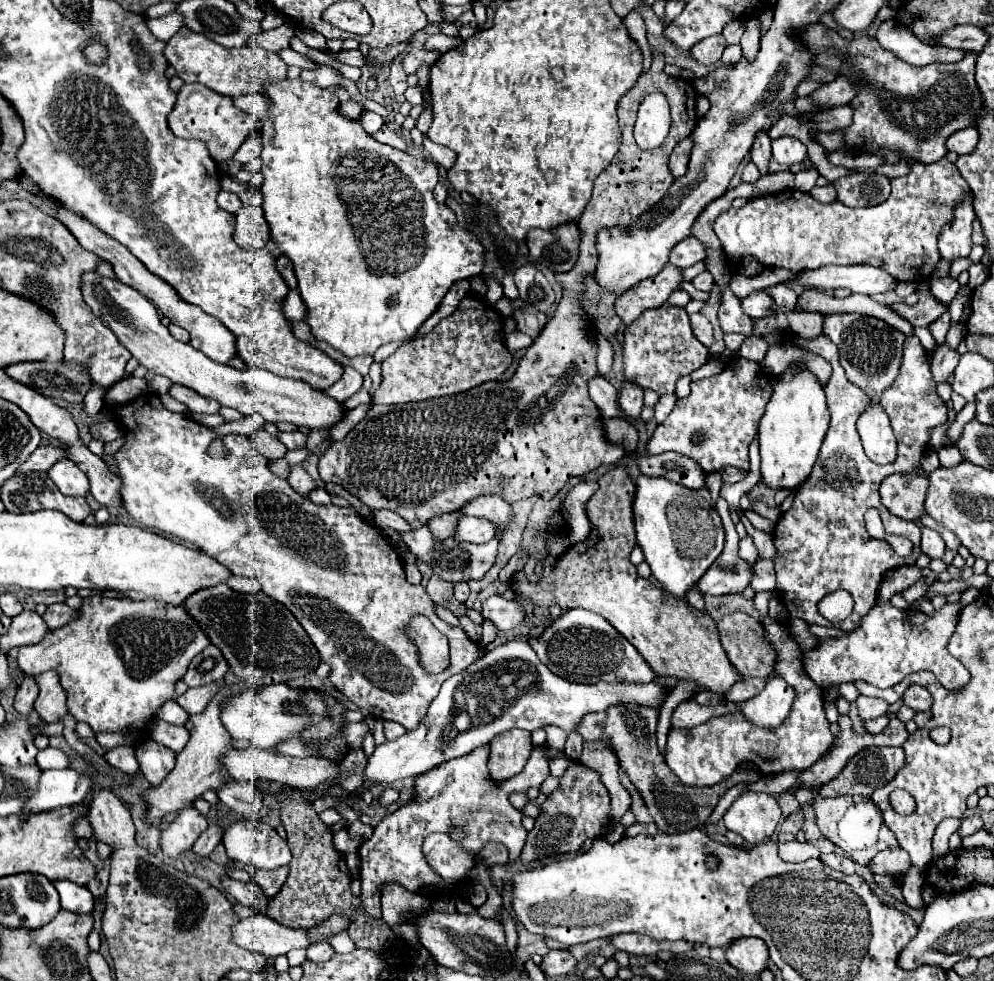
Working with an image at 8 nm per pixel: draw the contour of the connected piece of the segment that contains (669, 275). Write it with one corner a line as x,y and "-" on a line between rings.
666,265
658,275
640,281
632,289
628,289
616,303
614,311
624,321
624,325
630,325
642,311
660,307
668,301
668,295
682,283
680,269
674,265

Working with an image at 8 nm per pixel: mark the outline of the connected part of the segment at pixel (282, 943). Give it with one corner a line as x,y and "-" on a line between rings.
256,913
234,925
234,943
250,951
258,951
268,959
286,955
292,949
306,949
312,945
306,929
290,929
274,923
270,917

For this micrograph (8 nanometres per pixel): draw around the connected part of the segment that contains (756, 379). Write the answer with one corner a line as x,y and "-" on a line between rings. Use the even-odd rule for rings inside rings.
738,355
730,357
720,375
692,383
692,393
676,401
672,413
654,429
652,437
648,439
648,451
654,455
662,451
678,451
686,457
692,457
706,473
722,471
724,467
748,471
748,447
756,437
758,421
764,415
764,407
776,381
778,377
764,373
760,363
742,359
-
698,431
704,433
704,441
694,445
690,435

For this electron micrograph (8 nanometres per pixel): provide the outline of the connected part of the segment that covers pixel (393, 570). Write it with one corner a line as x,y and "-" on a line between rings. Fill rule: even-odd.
144,393
126,405
118,405
114,413
126,429
126,441
114,455
126,511
144,527
172,533
204,549
234,575
260,581
266,595
292,611
316,645
320,659
330,665
332,685
358,709
414,729
430,701
438,695
440,685
478,659
478,645
470,641
466,631
438,619
424,587
414,587
406,581
400,555
382,537
378,527
372,527
368,521
364,523
352,507
316,505
308,497
294,493
286,479
270,471
269,460
252,447
248,435
222,435
228,455
212,459
206,455
206,447
218,433
186,415
164,409
160,397
154,393
-
414,615
428,617
448,639
450,667
440,675
428,675
418,665
418,653
404,635
404,623

